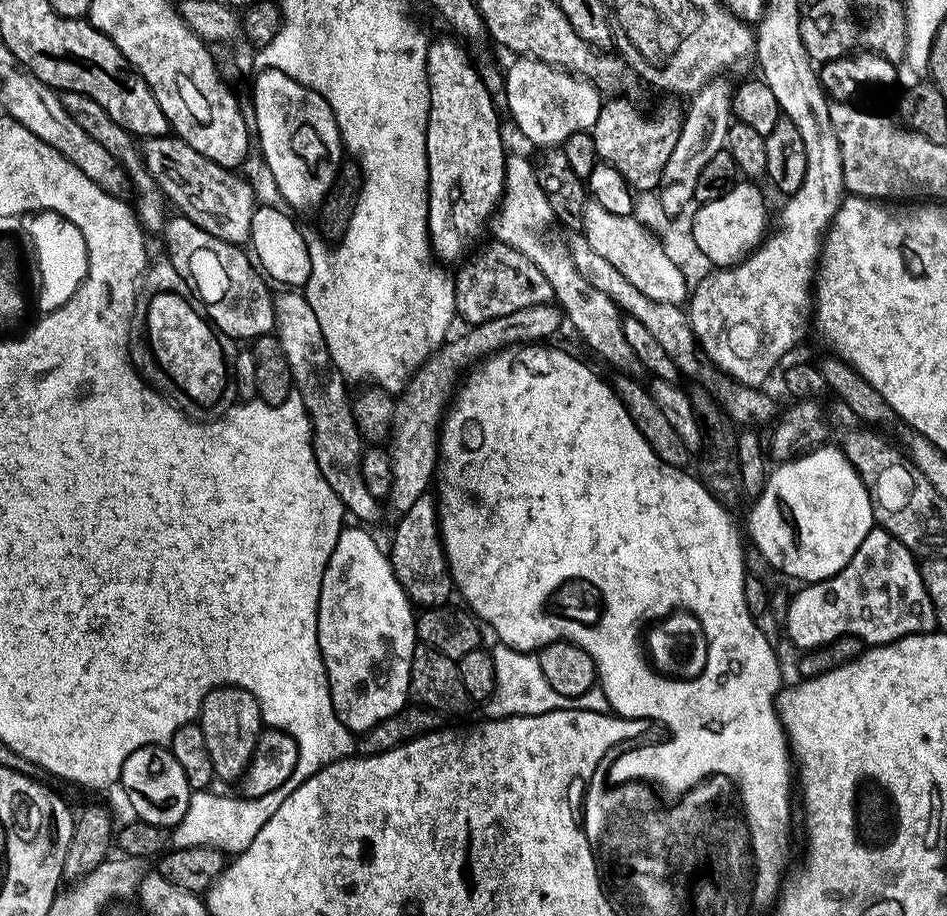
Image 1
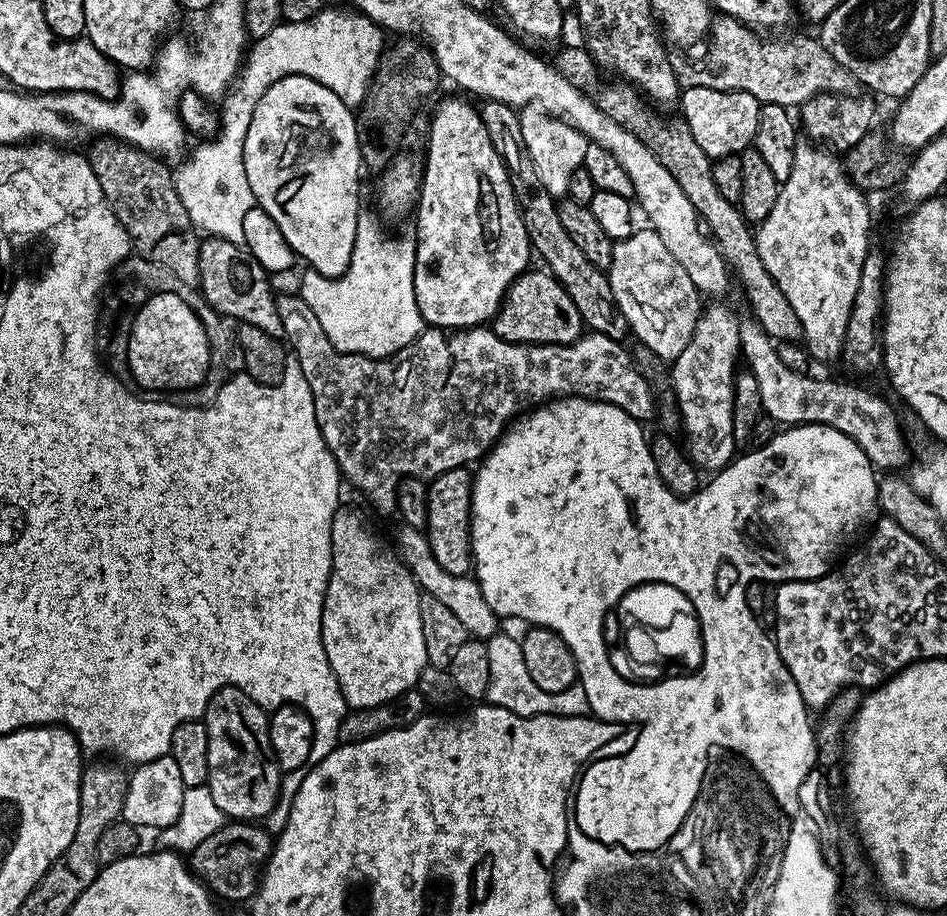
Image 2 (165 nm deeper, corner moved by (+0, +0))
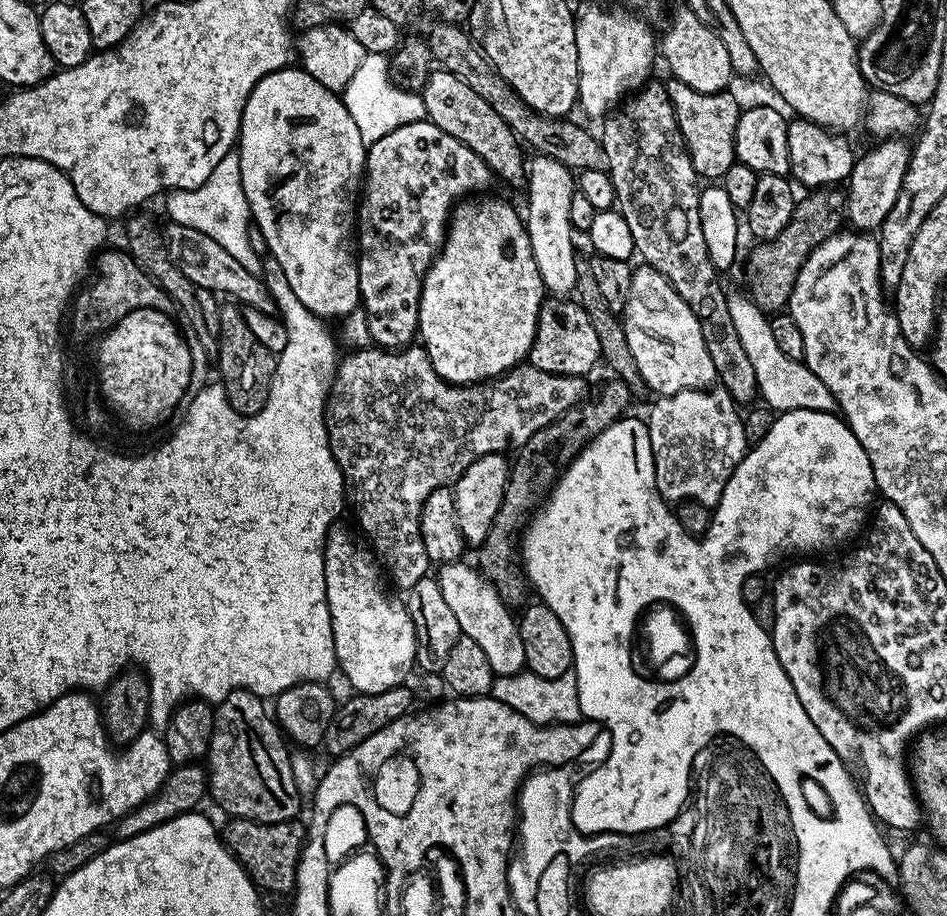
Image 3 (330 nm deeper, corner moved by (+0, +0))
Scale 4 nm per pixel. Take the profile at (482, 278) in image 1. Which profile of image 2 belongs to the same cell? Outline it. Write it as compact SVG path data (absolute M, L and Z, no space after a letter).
M547 271L522 273L508 288L500 309L490 321L494 334L515 344L572 344L585 331L578 306L570 302L570 294Z

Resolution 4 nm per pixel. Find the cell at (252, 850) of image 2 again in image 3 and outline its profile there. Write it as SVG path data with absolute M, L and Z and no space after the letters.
M297 818L286 822L263 824L257 820L227 821L229 824L222 828L222 839L232 857L244 868L244 873L252 880L261 893L285 892L291 893L296 887L296 871L304 845L306 824Z

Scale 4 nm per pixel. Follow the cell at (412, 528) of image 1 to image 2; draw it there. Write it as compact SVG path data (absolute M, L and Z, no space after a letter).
M467 467L446 470L428 484L426 498L426 535L434 558L449 574L467 576L473 571L472 563L472 478Z

